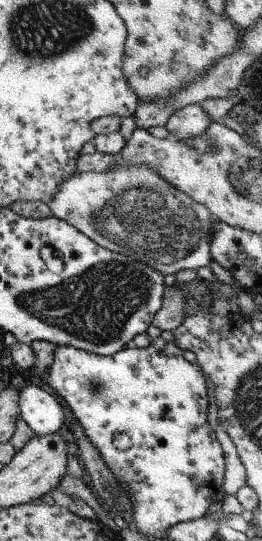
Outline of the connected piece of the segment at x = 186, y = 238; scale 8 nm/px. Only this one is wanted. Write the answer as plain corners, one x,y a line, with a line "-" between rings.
118,164
118,166
114,166
114,168
106,170
106,172
75,171
72,176
68,176
68,178
58,186
58,192
54,194
52,200
48,200
47,206
52,217
58,218
58,220
62,220
66,222
66,224
70,224
70,226
80,233
83,233
86,238
92,240
97,246
102,246
102,248
106,248
108,251
116,251
119,254
130,255
130,257
134,257
135,260
140,260
140,262
152,266
154,270
158,270
163,276
166,274
176,274
179,270
184,269
197,270
200,267
207,266
211,261
210,238
212,238
212,224
214,224
216,220
215,217
208,212
208,208
204,208
202,204
194,202
190,196
186,196
184,192
180,192
178,188
174,188
172,184
168,184
164,178
160,178
158,174
154,174
154,170
150,170
150,168
144,166
144,164
137,166
120,166
120,164

